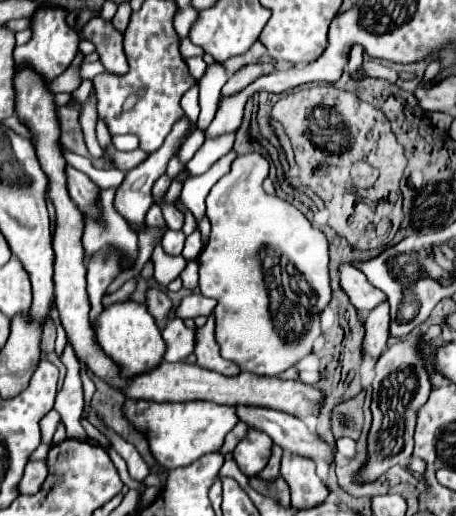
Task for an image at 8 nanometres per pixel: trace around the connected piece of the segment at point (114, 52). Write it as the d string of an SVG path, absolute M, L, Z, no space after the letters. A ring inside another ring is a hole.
M95 16L83 26L83 32L85 32L85 38L97 46L99 58L107 72L113 72L113 74L127 72L123 34L119 34L117 28L113 28L111 20L103 20L101 16Z

